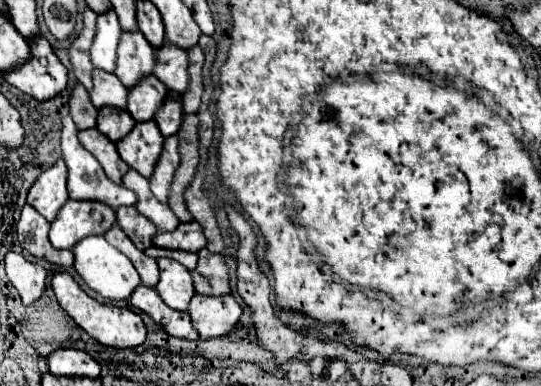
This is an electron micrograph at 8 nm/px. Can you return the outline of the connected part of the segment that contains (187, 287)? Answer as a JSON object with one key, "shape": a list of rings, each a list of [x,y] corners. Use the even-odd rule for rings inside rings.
{"shape":[[[158,259],[160,265],[160,283],[156,285],[158,295],[162,301],[178,311],[186,311],[190,299],[194,297],[194,285],[190,271],[184,265],[178,265],[178,261]]]}

